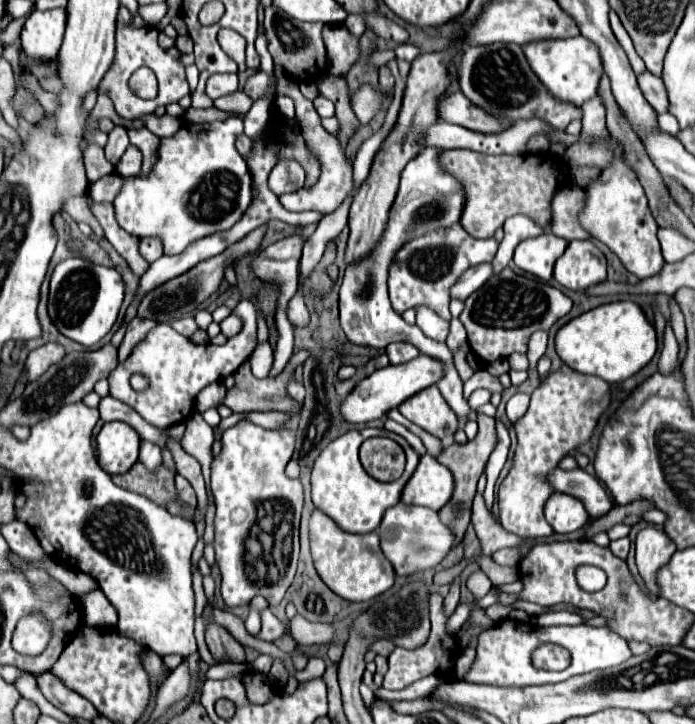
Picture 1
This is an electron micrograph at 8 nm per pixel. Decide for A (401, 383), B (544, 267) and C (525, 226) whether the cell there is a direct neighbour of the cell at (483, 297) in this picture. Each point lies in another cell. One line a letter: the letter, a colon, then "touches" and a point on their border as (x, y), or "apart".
A: apart
B: touches (537, 277)
C: touches (501, 270)

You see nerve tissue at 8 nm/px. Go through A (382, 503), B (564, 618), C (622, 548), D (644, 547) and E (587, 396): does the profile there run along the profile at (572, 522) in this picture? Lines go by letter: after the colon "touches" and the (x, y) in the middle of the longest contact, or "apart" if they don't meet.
A: apart
B: apart
C: apart
D: apart
E: touches (545, 514)

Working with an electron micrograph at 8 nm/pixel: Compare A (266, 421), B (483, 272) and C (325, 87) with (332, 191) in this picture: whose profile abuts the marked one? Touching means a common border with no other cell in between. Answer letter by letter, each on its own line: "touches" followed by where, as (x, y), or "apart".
A: apart
B: apart
C: touches (339, 140)

